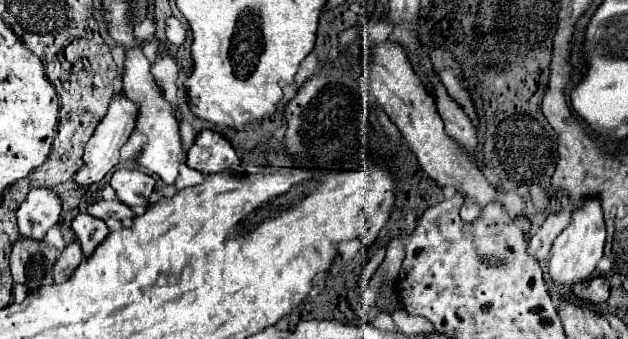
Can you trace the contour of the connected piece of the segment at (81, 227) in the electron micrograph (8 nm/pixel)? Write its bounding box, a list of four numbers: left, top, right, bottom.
[72,213,110,257]

